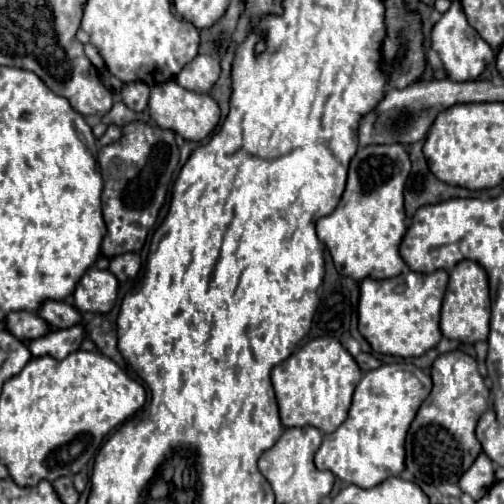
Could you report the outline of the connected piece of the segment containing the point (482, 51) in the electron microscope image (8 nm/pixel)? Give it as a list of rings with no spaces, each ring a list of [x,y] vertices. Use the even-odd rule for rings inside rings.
[[[454,1],[450,9],[442,15],[442,19],[434,25],[430,39],[432,39],[432,49],[442,59],[444,69],[452,81],[472,81],[486,69],[486,65],[490,65],[496,59],[492,47],[468,25],[460,1]]]

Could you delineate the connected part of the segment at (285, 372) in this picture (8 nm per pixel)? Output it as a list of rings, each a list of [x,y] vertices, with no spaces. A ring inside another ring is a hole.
[[[318,337],[302,345],[286,361],[272,369],[272,385],[280,407],[284,427],[316,427],[322,433],[334,433],[348,415],[354,387],[362,379],[360,367],[352,355],[334,337]]]

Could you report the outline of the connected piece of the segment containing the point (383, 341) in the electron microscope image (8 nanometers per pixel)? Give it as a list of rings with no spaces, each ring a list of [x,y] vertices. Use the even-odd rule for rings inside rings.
[[[434,271],[430,275],[424,273],[402,273],[392,279],[364,279],[360,283],[360,299],[358,299],[358,331],[370,343],[374,353],[396,355],[396,357],[420,357],[428,349],[436,347],[442,339],[438,321],[440,321],[440,305],[448,287],[448,273]]]

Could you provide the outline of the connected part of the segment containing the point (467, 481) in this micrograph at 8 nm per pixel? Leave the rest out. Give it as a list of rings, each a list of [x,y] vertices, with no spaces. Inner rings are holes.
[[[480,453],[474,465],[460,477],[458,485],[464,493],[468,493],[472,499],[480,499],[488,493],[488,489],[494,485],[494,463],[486,457],[486,453]]]

